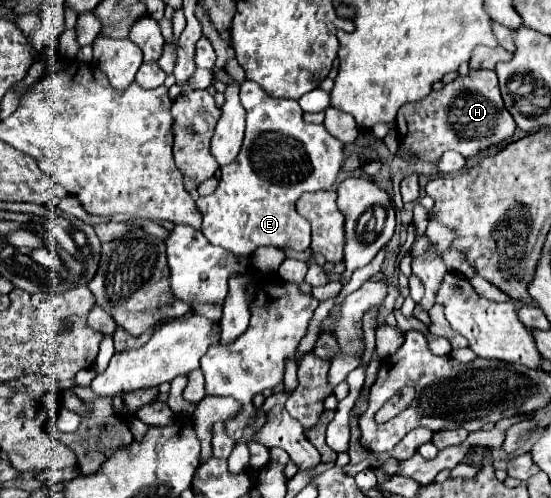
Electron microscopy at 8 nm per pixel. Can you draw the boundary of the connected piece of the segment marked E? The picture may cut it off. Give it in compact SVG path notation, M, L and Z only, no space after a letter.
M252 81L240 85L240 99L248 113L246 137L238 159L222 167L216 191L196 199L196 207L204 215L202 233L212 245L222 245L240 257L252 255L262 245L306 251L310 223L296 213L294 203L306 191L332 187L344 145L324 125L306 123L297 100L270 97Z

